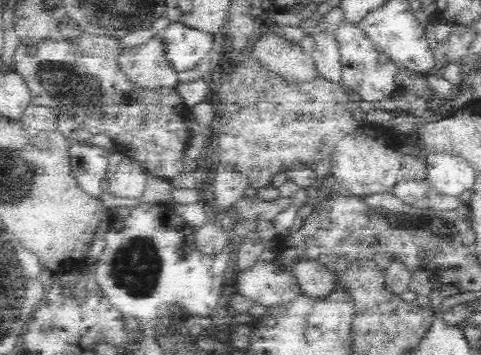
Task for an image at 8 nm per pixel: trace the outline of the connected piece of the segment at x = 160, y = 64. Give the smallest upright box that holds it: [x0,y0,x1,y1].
[116,35,179,89]

